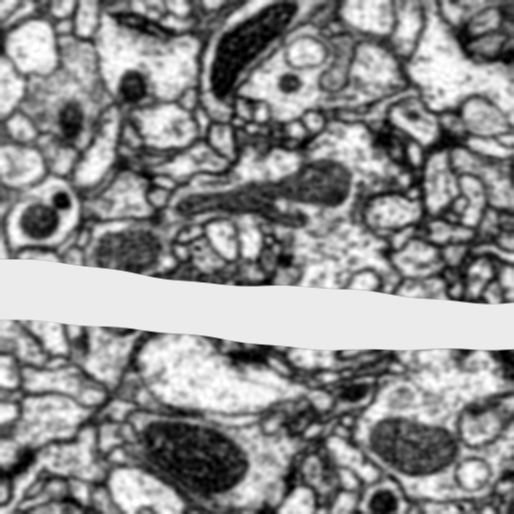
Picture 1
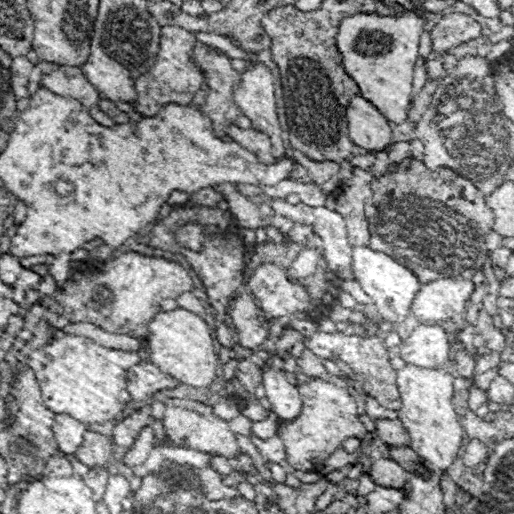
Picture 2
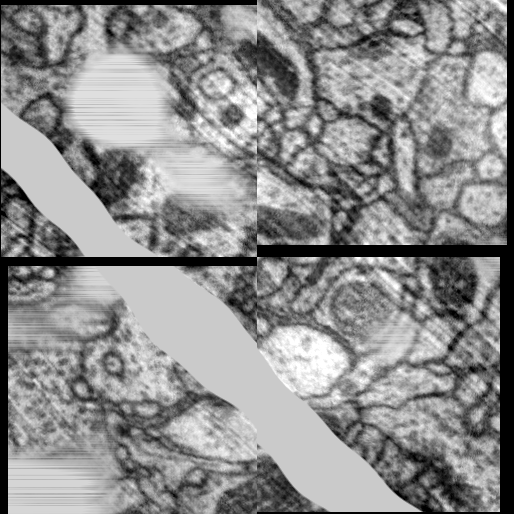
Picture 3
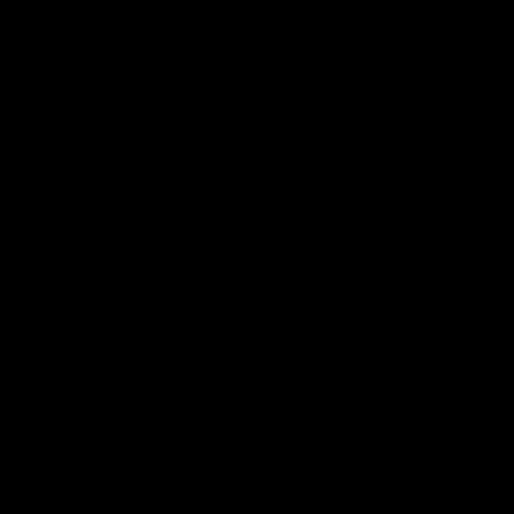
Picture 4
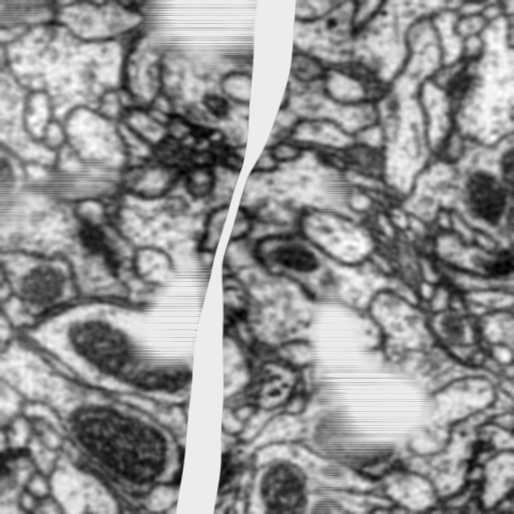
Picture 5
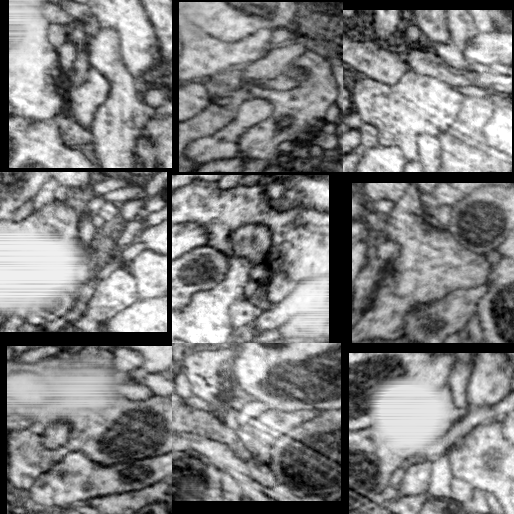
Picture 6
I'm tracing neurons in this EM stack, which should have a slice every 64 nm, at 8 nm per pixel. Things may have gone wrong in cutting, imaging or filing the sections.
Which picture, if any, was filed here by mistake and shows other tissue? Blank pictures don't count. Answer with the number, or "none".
2

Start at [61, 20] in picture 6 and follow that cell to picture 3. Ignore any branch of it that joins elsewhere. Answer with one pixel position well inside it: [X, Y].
[26, 21]

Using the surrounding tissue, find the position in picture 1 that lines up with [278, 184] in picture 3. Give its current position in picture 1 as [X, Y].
[230, 169]

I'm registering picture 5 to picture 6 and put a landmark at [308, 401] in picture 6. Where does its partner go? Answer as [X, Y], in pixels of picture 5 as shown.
[141, 388]

